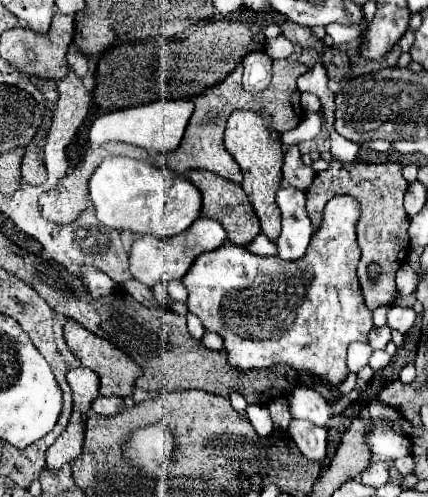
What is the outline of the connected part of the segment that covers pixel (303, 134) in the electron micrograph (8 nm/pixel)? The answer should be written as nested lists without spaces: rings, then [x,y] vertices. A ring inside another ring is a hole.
[[[319,112],[307,113],[297,128],[280,135],[280,141],[282,141],[284,145],[292,145],[299,144],[300,141],[312,140],[319,134],[321,123],[322,119]]]

